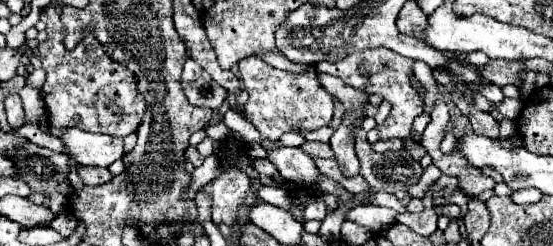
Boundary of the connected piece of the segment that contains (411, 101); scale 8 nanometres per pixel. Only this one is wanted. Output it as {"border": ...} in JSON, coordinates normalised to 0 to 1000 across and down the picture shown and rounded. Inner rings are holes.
{"border":[[[676,195],[676,203],[655,203],[644,220],[626,228],[622,244],[611,252],[575,252],[571,293],[590,293],[600,309],[618,317],[626,341],[658,366],[665,382],[684,382],[691,390],[705,431],[705,472],[684,504],[684,553],[687,569],[705,569],[705,561],[738,561],[745,537],[745,496],[756,463],[763,463],[763,398],[756,374],[741,350],[741,301],[745,301],[745,244],[731,236],[723,220],[712,220],[709,203],[698,195]]]}

